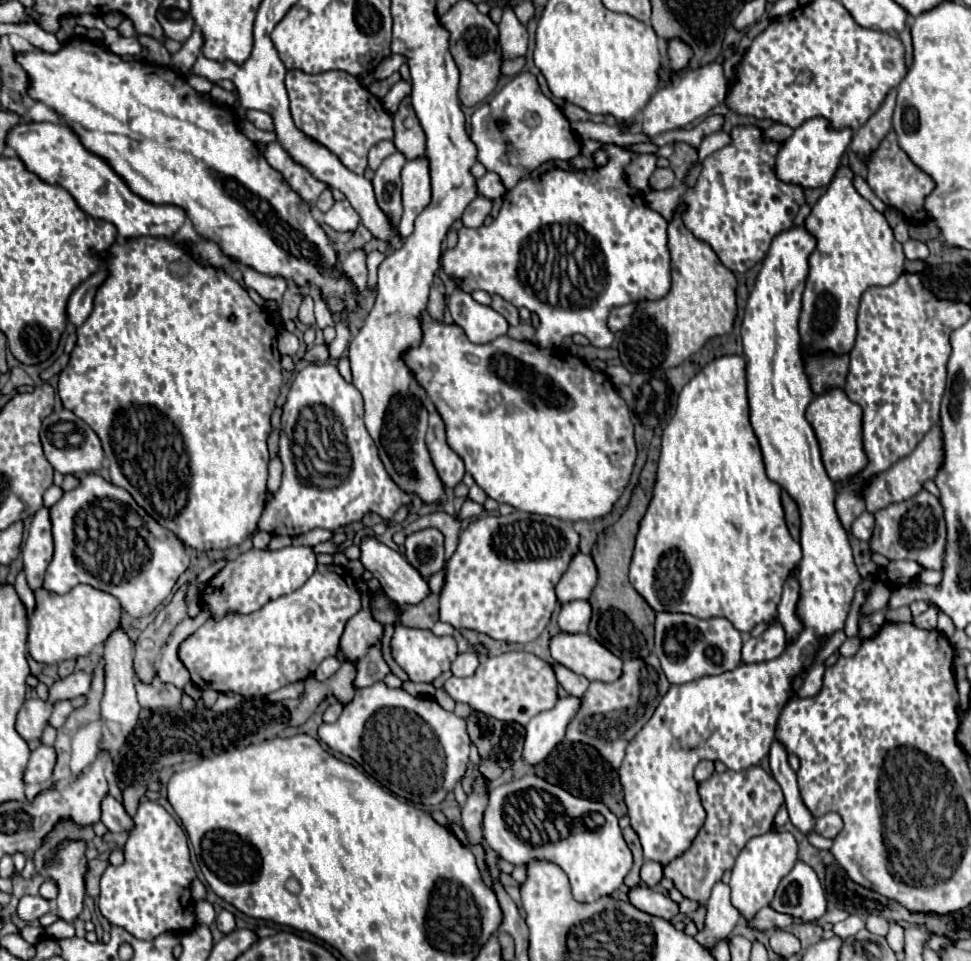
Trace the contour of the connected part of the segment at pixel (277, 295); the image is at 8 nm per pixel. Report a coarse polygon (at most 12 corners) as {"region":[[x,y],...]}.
{"region":[[242,267],[244,285],[256,289],[266,301],[282,301],[284,277],[256,273]]}

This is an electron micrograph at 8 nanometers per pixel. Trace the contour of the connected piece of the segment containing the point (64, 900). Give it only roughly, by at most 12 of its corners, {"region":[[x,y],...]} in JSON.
{"region":[[62,843],[46,875],[56,915],[74,923],[86,893],[86,843]]}

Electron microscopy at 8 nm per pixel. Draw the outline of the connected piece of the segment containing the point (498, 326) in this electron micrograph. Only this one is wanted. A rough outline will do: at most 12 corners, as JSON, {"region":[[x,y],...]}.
{"region":[[454,287],[448,309],[472,343],[506,335],[508,321]]}

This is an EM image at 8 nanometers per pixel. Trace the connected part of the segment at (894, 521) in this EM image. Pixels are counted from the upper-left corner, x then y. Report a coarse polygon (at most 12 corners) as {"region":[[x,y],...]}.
{"region":[[922,491],[874,513],[872,551],[942,571],[946,525]]}

